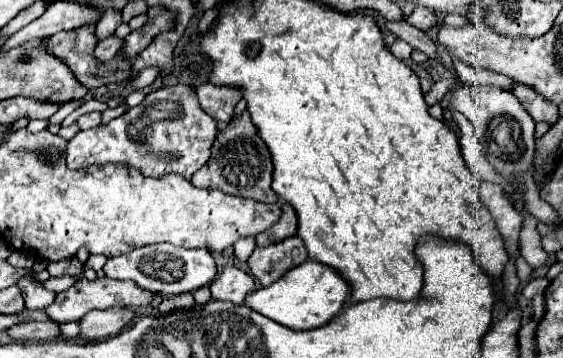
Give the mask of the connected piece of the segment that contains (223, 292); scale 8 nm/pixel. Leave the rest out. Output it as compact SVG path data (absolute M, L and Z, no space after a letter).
M228 264L216 280L210 284L214 300L228 300L232 304L244 304L244 298L250 290L254 290L254 278L232 264Z

